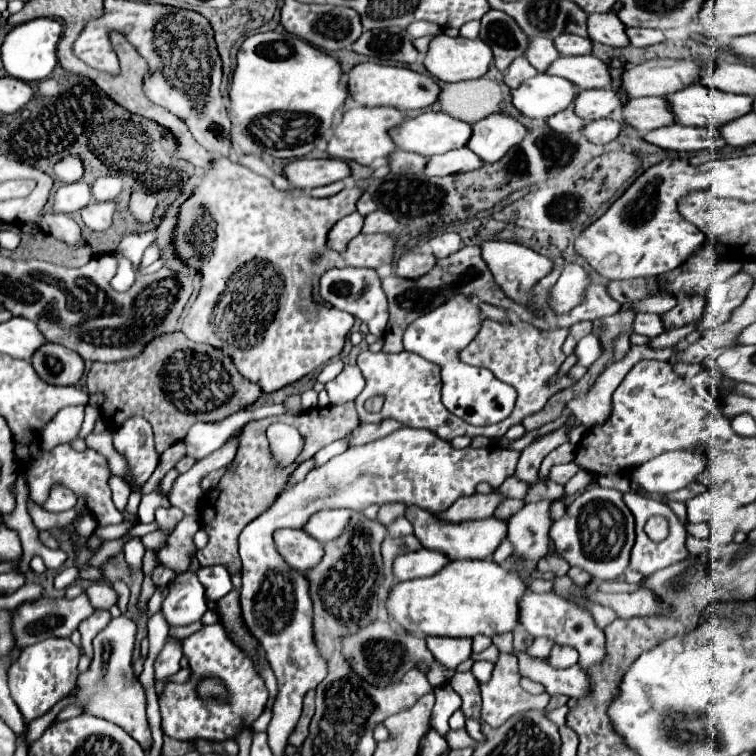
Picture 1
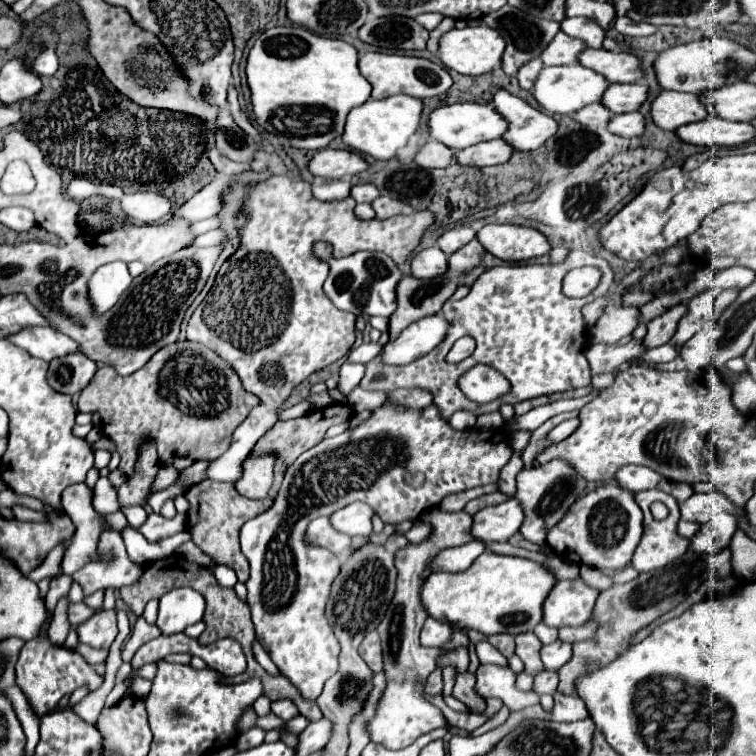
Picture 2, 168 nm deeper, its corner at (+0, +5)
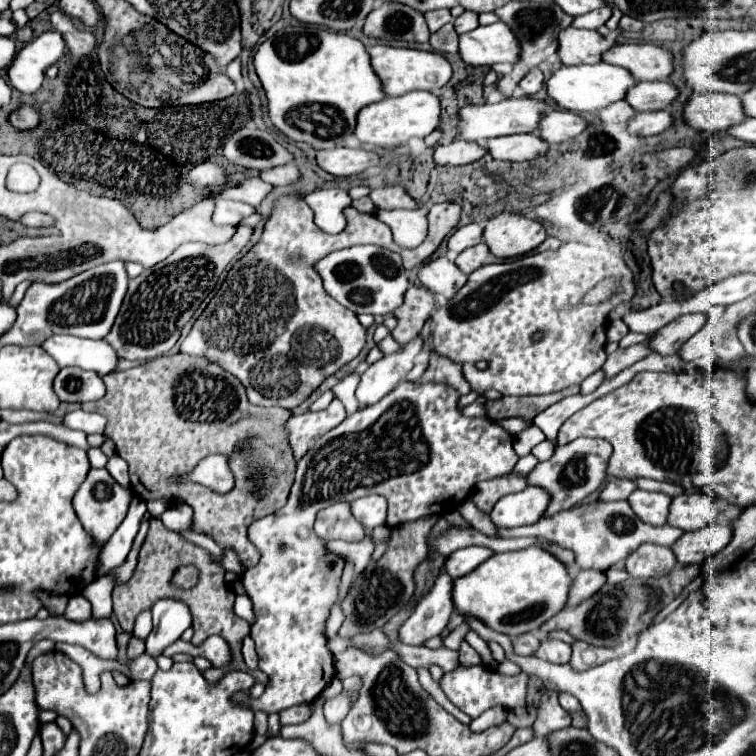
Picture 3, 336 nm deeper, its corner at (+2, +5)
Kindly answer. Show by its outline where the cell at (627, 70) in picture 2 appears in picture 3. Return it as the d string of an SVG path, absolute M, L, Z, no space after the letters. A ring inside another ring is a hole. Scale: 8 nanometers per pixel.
M651 43L617 45L605 53L603 61L629 69L637 79L665 81L673 73L673 53Z

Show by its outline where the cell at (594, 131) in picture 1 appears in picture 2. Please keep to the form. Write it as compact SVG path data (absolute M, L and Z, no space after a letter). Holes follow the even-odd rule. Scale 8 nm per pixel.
M633 111L633 113L623 113L623 115L613 115L607 123L607 131L619 137L637 137L643 133L645 121L643 115Z

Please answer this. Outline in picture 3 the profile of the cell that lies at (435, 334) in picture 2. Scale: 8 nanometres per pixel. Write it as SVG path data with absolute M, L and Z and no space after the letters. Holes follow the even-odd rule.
M417 337L417 341L411 341L405 345L401 353L385 355L377 363L373 363L361 377L357 387L357 401L361 407L375 405L385 395L391 393L391 389L407 377L407 373L413 369L413 357L421 351L423 339Z

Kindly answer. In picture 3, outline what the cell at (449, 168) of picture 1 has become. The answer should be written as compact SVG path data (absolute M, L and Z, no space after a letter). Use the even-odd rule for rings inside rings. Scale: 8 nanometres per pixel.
M535 133L517 137L493 137L487 141L487 149L493 159L501 161L531 161L547 153L549 145Z

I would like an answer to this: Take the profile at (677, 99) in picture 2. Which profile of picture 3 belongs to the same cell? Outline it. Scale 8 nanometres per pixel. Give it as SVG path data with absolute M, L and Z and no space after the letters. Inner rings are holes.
M705 93L693 95L685 105L685 121L695 129L725 131L745 119L743 103L733 93Z

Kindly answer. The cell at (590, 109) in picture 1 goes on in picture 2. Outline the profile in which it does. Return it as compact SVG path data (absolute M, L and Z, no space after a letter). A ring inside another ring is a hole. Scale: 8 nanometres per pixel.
M611 83L601 97L601 103L611 113L629 113L637 111L645 99L647 99L647 85L643 83L627 83L627 85Z

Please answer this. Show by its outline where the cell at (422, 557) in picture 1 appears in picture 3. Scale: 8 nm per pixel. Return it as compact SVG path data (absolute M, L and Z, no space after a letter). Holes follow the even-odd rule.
M465 547L465 549L457 549L457 553L451 553L449 555L447 573L453 579L459 579L459 577L471 573L473 569L477 569L491 555L495 555L495 553L491 549L485 549L485 547Z

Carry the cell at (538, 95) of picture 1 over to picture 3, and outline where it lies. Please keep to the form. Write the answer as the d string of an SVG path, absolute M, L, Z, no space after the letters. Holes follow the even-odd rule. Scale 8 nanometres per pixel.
M601 61L601 63L581 63L575 67L565 65L565 67L557 69L551 75L551 79L547 81L547 91L549 91L549 97L555 99L555 103L563 109L569 109L575 113L593 113L593 111L599 111L599 109L615 103L615 101L625 99L627 91L635 83L637 81L629 69L621 69L619 65Z

